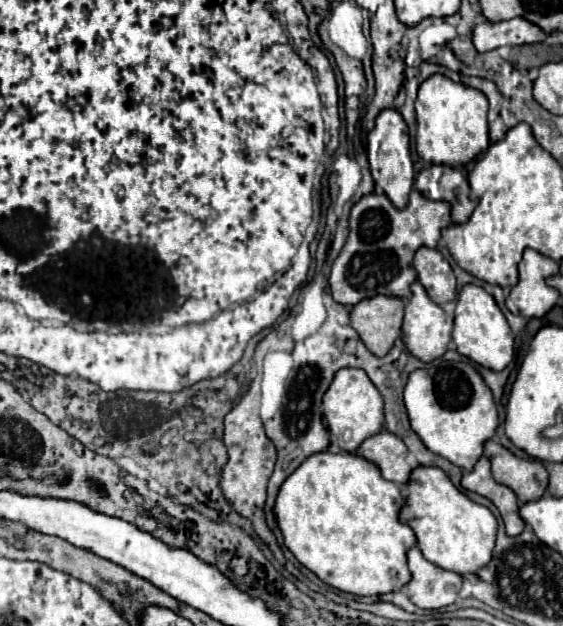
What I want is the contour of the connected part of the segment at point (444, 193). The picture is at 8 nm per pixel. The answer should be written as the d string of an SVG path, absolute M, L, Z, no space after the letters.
M429 166L419 172L415 186L429 200L449 202L451 220L455 224L467 222L467 218L475 210L475 202L469 198L469 182L457 168Z

